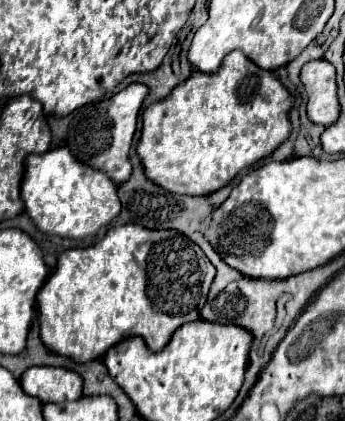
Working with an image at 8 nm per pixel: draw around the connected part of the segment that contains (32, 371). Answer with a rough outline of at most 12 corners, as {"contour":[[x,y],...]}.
{"contour":[[30,367],[22,391],[42,403],[76,401],[82,379],[62,367]]}

